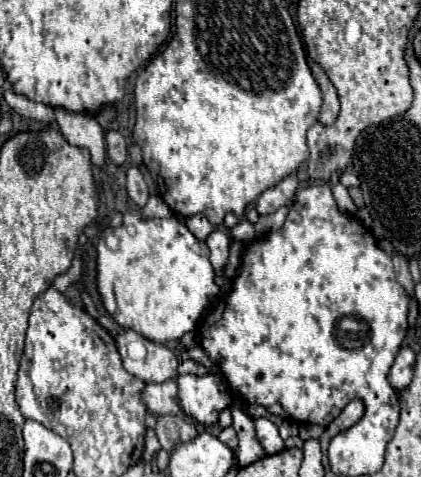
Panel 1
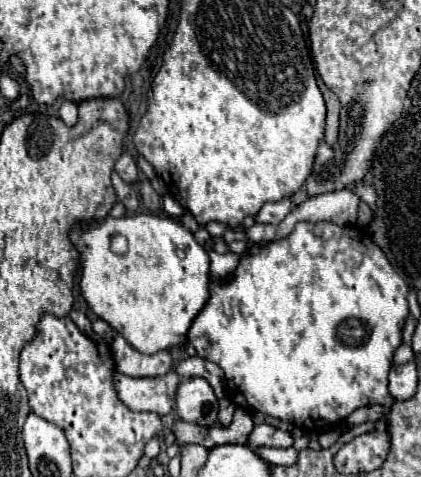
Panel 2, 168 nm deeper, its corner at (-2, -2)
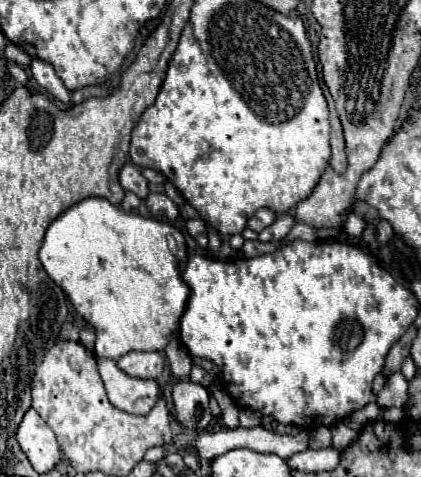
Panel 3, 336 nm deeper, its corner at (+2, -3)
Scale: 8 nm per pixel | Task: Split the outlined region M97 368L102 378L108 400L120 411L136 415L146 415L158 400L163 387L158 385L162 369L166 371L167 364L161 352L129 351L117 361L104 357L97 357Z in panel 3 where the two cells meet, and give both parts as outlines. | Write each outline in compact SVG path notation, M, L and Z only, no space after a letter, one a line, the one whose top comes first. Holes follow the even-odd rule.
M129 351L117 359L118 368L126 375L138 379L160 379L162 369L166 371L167 364L161 352Z
M96 356L96 361L110 404L130 414L146 415L151 411L163 389L158 385L160 379L130 377L112 359Z

